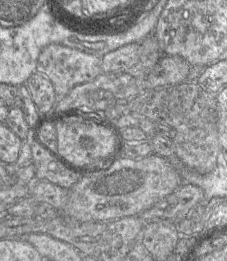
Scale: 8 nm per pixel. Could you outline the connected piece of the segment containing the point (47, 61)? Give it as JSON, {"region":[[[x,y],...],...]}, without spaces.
{"region":[[[50,44],[41,51],[36,72],[47,77],[58,98],[63,98],[75,86],[91,82],[101,74],[101,59],[75,48]]]}

